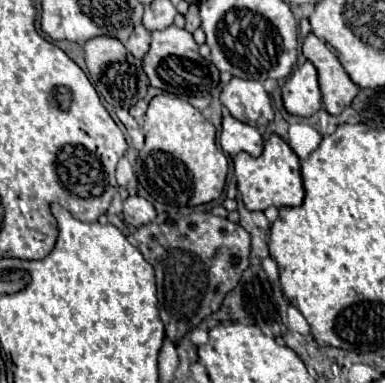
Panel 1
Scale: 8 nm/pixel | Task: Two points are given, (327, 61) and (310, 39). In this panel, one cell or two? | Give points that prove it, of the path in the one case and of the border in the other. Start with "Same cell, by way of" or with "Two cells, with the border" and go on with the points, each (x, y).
Same cell, by way of (320, 48)

